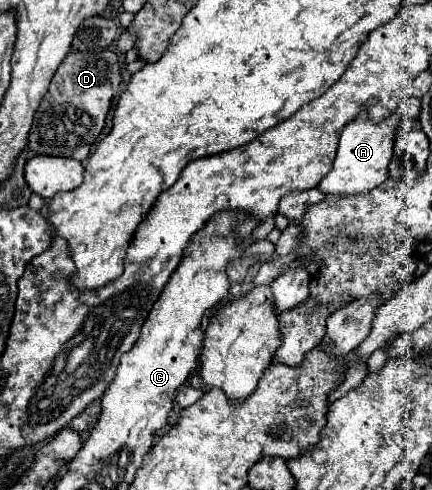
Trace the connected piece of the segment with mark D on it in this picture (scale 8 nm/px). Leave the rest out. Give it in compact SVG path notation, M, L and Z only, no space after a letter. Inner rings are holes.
M112 49L66 55L34 115L34 123L28 135L30 151L84 161L90 155L96 137L106 125L106 115L114 95L120 91L120 83L120 59Z

